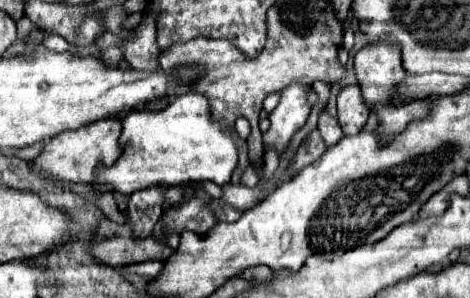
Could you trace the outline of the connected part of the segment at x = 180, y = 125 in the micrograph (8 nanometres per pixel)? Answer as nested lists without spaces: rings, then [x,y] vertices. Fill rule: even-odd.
[[[188,91],[184,95],[176,95],[170,99],[166,109],[160,111],[146,111],[146,109],[132,109],[128,115],[122,117],[122,135],[120,135],[120,147],[124,153],[120,153],[118,161],[112,167],[100,165],[96,169],[96,177],[92,181],[94,193],[122,193],[132,195],[140,189],[148,187],[176,187],[184,185],[188,181],[204,183],[214,181],[216,185],[224,185],[230,181],[230,175],[238,163],[238,145],[236,145],[236,131],[226,129],[220,123],[214,123],[210,117],[208,101],[204,95]]]

